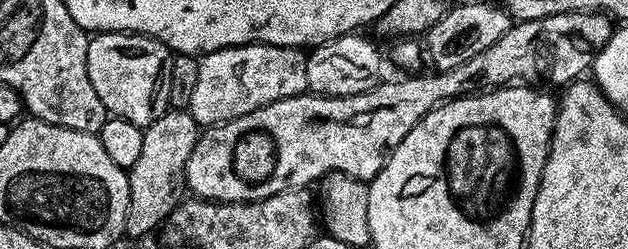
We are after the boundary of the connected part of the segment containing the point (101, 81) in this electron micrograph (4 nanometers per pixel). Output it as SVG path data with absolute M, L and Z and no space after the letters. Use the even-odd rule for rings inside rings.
M101 31L88 40L86 65L90 73L90 85L94 85L94 93L98 93L109 116L125 119L143 129L158 121L158 117L169 110L173 58L173 52L165 43L149 35Z

